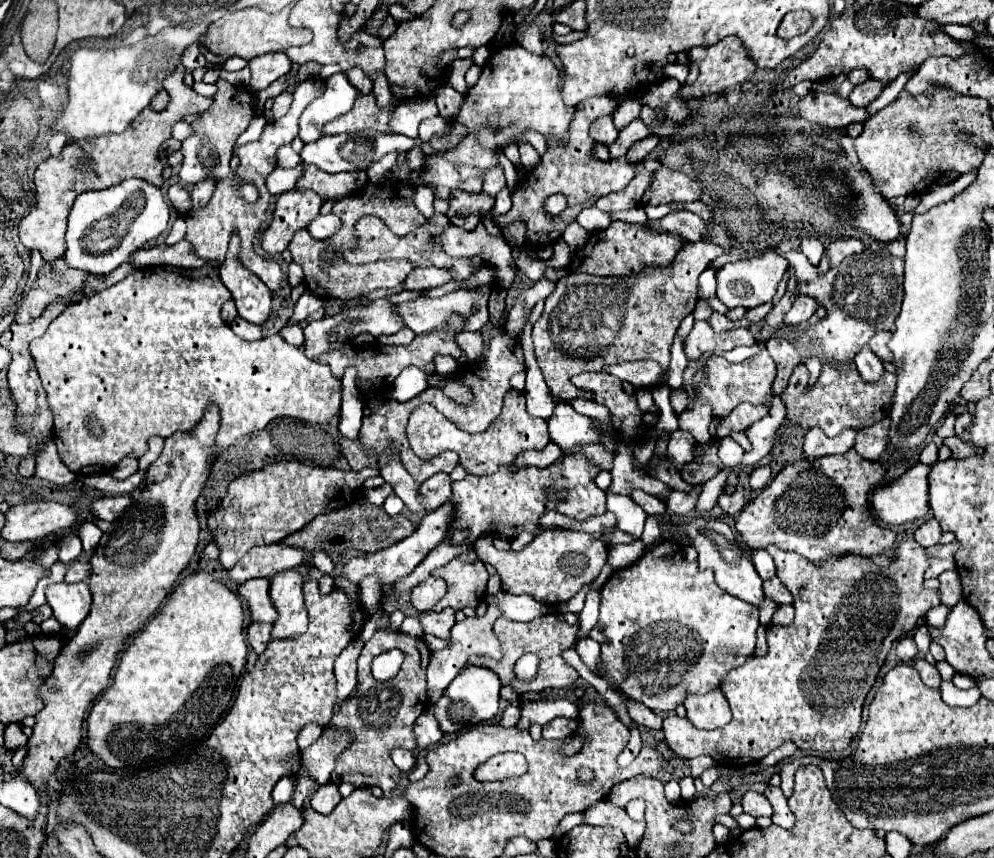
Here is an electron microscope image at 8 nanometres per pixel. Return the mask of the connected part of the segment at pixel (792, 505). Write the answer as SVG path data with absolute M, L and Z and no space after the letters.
M855 450L789 464L739 512L735 528L751 550L775 544L781 550L799 552L817 566L847 554L883 554L885 548L893 548L895 532L881 528L869 510L869 494L883 482L883 476L879 462L869 462Z

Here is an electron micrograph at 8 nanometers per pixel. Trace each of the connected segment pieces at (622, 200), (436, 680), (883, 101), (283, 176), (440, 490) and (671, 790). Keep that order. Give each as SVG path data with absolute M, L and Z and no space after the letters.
M637 164L635 168L635 176L633 180L627 184L627 188L619 190L619 192L611 192L603 198L599 198L595 202L597 208L605 210L605 212L615 212L615 210L629 210L633 206L637 206L643 198L643 192L647 190L647 186L653 180L653 170L647 170L645 164Z
M495 605L488 606L487 612L483 616L475 616L475 618L465 618L463 622L457 622L453 628L451 628L451 638L449 638L449 646L443 648L443 650L435 650L433 656L431 656L431 662L429 662L429 668L427 668L427 694L429 694L429 700L435 702L443 696L443 690L451 684L451 680L469 666L469 658L471 656L489 656L489 658L495 658L495 656L503 656L501 652L501 644L499 644L499 638L495 636L493 632L493 624L495 620L499 618L501 612Z
M911 72L909 74L901 74L895 82L891 82L883 92L881 92L881 96L877 98L877 100L873 100L869 106L867 106L867 112L869 112L869 116L873 116L875 112L879 112L881 108L885 108L887 104L891 104L891 102L895 102L897 100L897 96L899 96L899 92L905 88L905 84L907 84L907 80L911 78Z
M301 162L301 164L295 166L295 168L275 168L275 170L271 172L271 176L267 178L267 188L271 190L271 194L279 196L279 194L295 188L295 184L299 182L299 176L303 176L303 168L305 168L305 166L307 166L307 164Z
M439 472L437 476L433 476L425 484L421 484L419 496L421 496L425 510L429 510L429 512L443 506L445 502L449 502L451 500L451 478L449 478L449 474Z
M667 782L665 784L665 798L669 804L679 804L681 794L679 794L679 782Z

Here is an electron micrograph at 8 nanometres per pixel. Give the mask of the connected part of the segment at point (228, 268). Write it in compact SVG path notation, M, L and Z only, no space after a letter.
M233 238L229 244L227 260L223 262L219 274L223 284L229 288L237 312L243 320L251 324L263 324L271 314L271 290L247 268L243 268L237 260L239 252L239 238Z

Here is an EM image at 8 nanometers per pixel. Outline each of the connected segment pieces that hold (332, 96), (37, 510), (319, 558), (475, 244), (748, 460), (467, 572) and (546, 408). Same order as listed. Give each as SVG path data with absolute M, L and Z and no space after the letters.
M333 74L325 84L327 90L323 92L323 96L319 96L301 114L299 138L303 142L319 140L323 136L323 126L337 116L347 114L357 100L357 88L347 80L345 74Z
M37 502L17 504L9 508L9 516L3 528L3 538L11 542L37 540L45 534L69 530L77 524L77 510L69 504Z
M271 544L271 546L255 546L251 548L235 568L229 570L229 578L233 582L243 584L245 580L257 576L273 576L279 570L297 568L301 564L311 564L319 568L323 574L333 574L333 560L323 550L303 550L285 544Z
M491 210L483 216L479 226L471 232L449 224L443 232L441 232L441 242L443 242L443 250L451 256L451 258L469 258L473 254L479 254L485 258L485 262L489 262L491 266L497 268L497 284L503 286L505 290L515 288L515 262L511 258L511 248L505 242L505 238L495 238L491 236L485 226L483 220L491 212Z
M777 394L777 396L771 400L771 410L769 410L769 414L767 414L765 418L757 420L755 424L751 424L751 426L745 430L745 434L747 434L747 438L749 438L749 442L751 442L753 448L751 448L749 452L745 452L745 456L743 456L743 460L741 460L741 466L753 466L753 464L757 464L763 456L767 456L767 454L771 452L771 438L773 438L775 430L783 424L785 414L787 414L787 410L783 408L783 400L781 400L781 396Z
M473 550L455 556L449 564L445 564L443 568L435 568L431 574L445 580L449 586L445 598L433 606L435 612L447 606L455 610L465 606L477 608L477 604L485 598L489 574L485 570L485 564Z
M544 300L537 302L533 312L524 327L520 344L523 348L526 370L525 398L527 412L538 418L548 420L556 407L550 395L543 374L537 364L531 333L535 322L540 318L544 309Z

